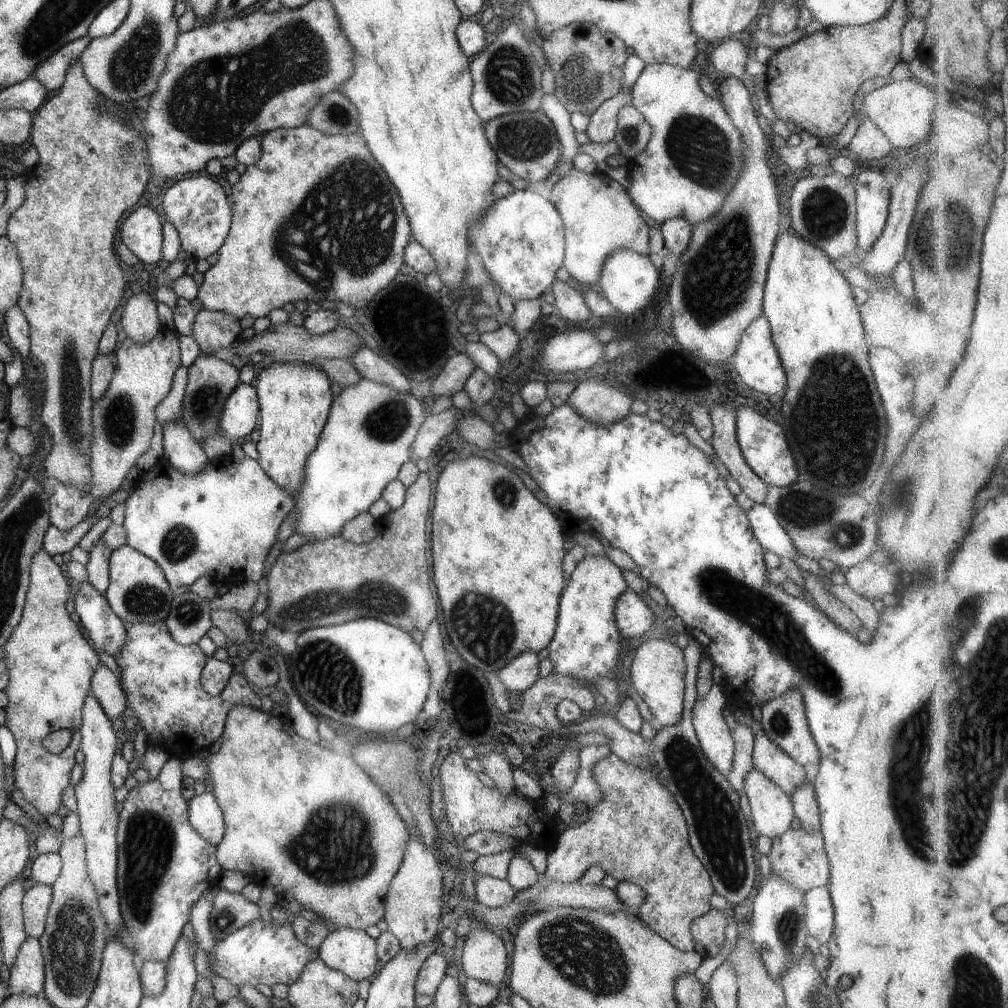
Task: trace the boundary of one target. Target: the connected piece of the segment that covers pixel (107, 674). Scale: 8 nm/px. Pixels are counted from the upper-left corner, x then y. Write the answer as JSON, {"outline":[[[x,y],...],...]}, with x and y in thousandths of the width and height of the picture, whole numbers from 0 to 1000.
{"outline":[[[101,657],[91,672],[90,687],[109,713],[119,710],[125,702],[125,688],[120,675]]]}

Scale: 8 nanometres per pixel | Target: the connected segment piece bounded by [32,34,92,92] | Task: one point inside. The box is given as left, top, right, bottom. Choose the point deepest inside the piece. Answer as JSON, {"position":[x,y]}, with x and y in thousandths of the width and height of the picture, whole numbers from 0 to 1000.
{"position":[51,72]}

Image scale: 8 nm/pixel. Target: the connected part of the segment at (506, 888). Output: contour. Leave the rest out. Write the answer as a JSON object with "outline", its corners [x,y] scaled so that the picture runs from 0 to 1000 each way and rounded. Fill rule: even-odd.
{"outline":[[[471,867],[471,884],[472,895],[481,900],[501,900],[511,890],[510,880],[502,872],[487,869],[472,870]]]}

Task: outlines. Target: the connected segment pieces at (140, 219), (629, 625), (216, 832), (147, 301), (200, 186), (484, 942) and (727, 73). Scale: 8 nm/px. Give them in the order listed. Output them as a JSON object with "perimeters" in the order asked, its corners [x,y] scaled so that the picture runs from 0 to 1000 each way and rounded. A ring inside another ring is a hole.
{"perimeters":[[[[138,205],[119,226],[120,239],[143,261],[161,258],[163,218],[150,205]]],[[[625,584],[612,593],[610,615],[620,636],[635,633],[651,620],[649,607],[633,588]]],[[[209,786],[192,789],[187,795],[187,802],[187,813],[190,821],[202,833],[216,839],[222,829],[224,816],[214,791]]],[[[139,289],[131,293],[121,308],[121,325],[126,333],[125,339],[137,343],[145,341],[159,325],[155,300],[151,292]]],[[[190,175],[173,182],[161,196],[164,219],[178,232],[181,247],[190,258],[206,256],[222,242],[231,217],[223,187],[209,175]]],[[[461,922],[463,932],[458,944],[458,958],[463,970],[477,972],[495,978],[504,962],[504,944],[500,934],[488,922]]],[[[732,36],[724,37],[706,52],[704,60],[718,76],[734,78],[739,72],[740,62],[743,60],[742,49]]]]}

